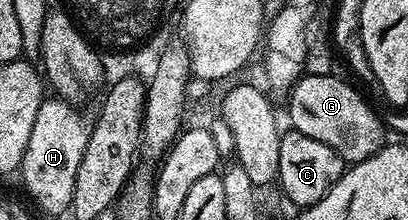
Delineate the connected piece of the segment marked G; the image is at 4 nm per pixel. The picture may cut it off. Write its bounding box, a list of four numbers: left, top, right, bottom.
[289,73,384,165]

